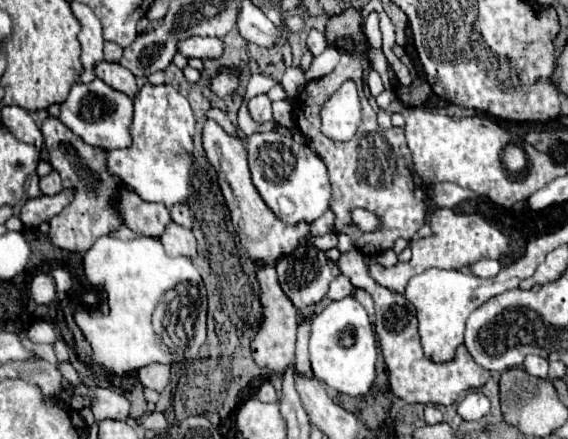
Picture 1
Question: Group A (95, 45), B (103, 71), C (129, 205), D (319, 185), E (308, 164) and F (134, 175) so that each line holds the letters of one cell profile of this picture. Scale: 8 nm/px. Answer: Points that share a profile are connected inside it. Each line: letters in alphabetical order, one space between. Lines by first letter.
A
B
C
D E
F

